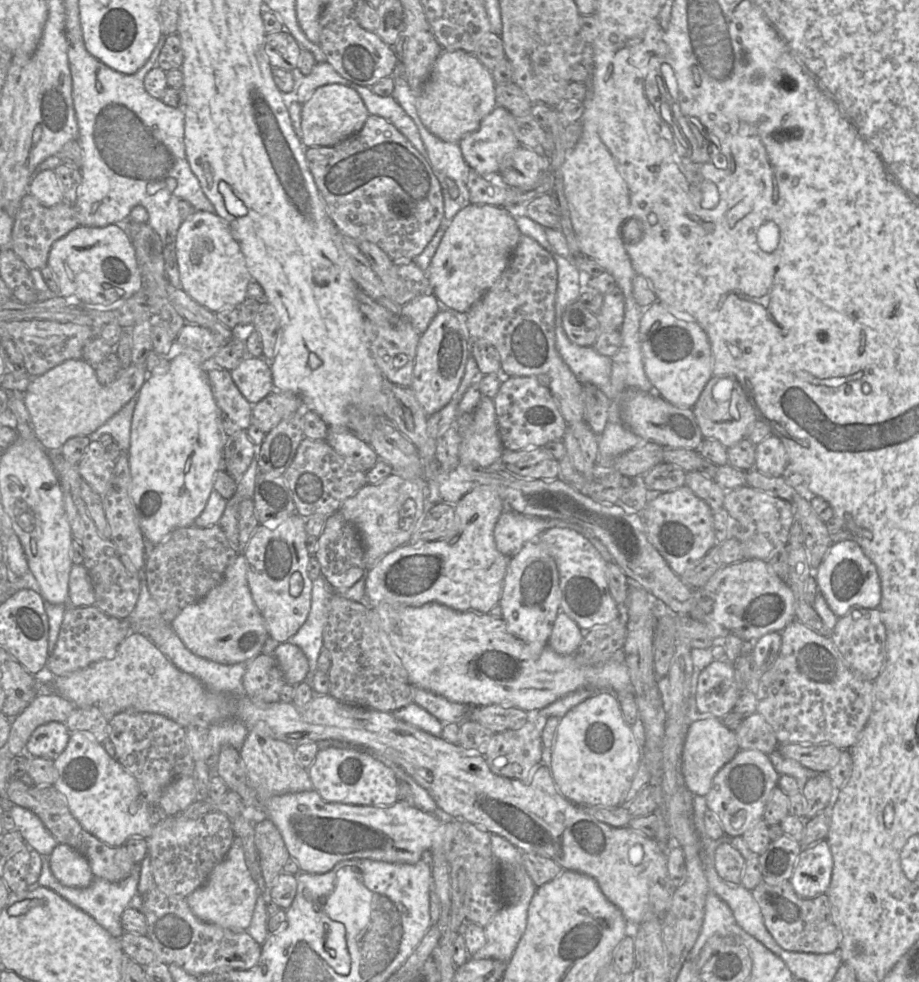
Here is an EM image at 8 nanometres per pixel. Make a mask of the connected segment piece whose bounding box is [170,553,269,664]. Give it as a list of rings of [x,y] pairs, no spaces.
[[[244,553],[237,554],[222,580],[203,598],[182,609],[170,626],[192,653],[217,663],[246,662],[261,654],[269,633],[251,595]]]

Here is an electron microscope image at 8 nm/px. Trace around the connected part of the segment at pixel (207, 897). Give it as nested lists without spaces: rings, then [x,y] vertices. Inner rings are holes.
[[[234,841],[225,857],[212,870],[203,885],[185,899],[193,914],[200,920],[232,930],[247,930],[252,920],[259,888],[245,861],[241,841]]]

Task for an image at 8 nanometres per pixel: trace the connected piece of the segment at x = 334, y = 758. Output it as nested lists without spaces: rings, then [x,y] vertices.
[[[355,747],[322,749],[307,771],[314,790],[329,803],[391,806],[398,801],[399,780],[394,771],[372,754]]]

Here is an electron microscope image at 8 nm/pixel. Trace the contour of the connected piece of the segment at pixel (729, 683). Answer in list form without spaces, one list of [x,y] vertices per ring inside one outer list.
[[[714,660],[705,667],[697,678],[695,703],[700,713],[710,713],[716,718],[729,714],[740,695],[736,680],[734,664],[722,660]]]

